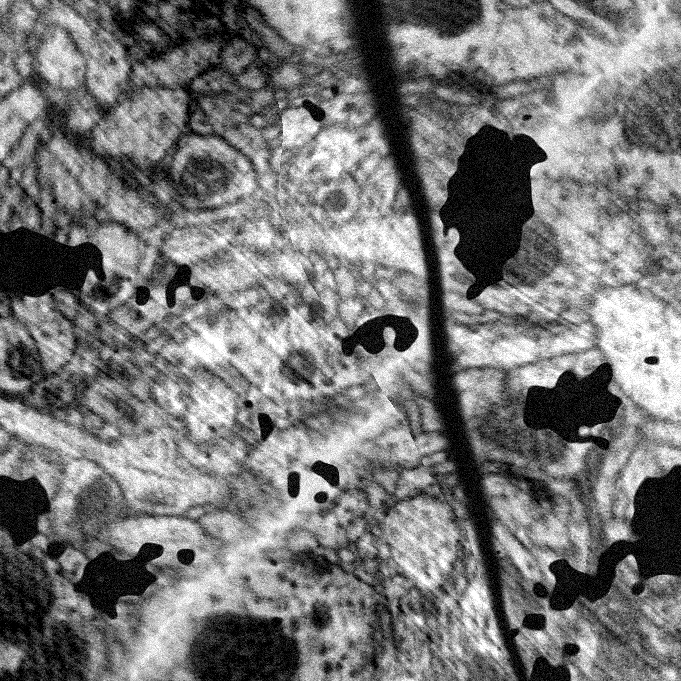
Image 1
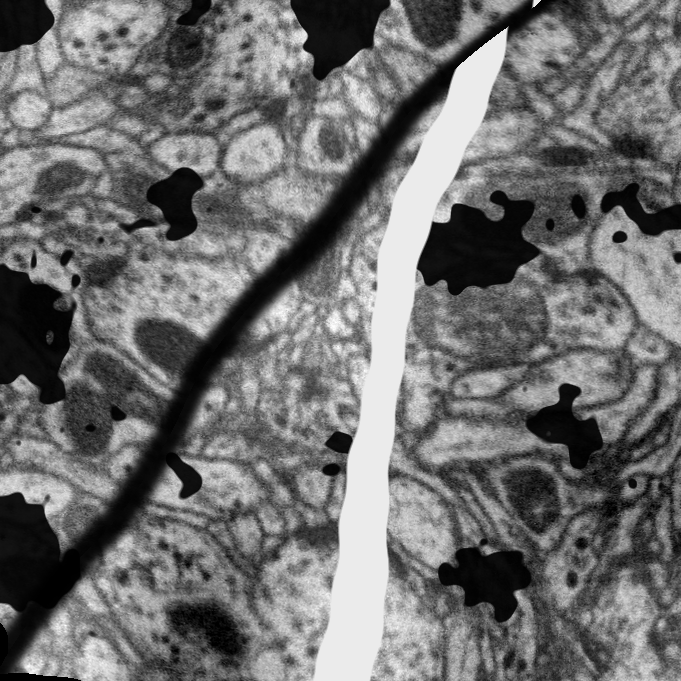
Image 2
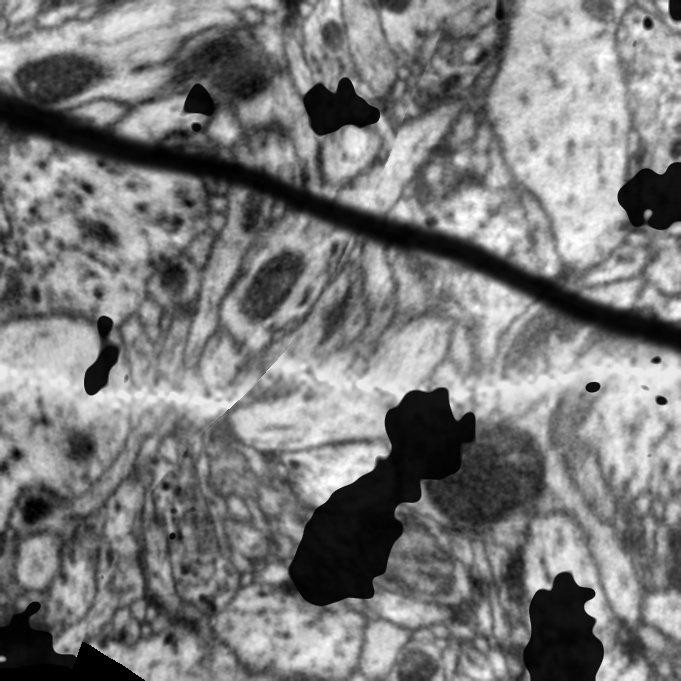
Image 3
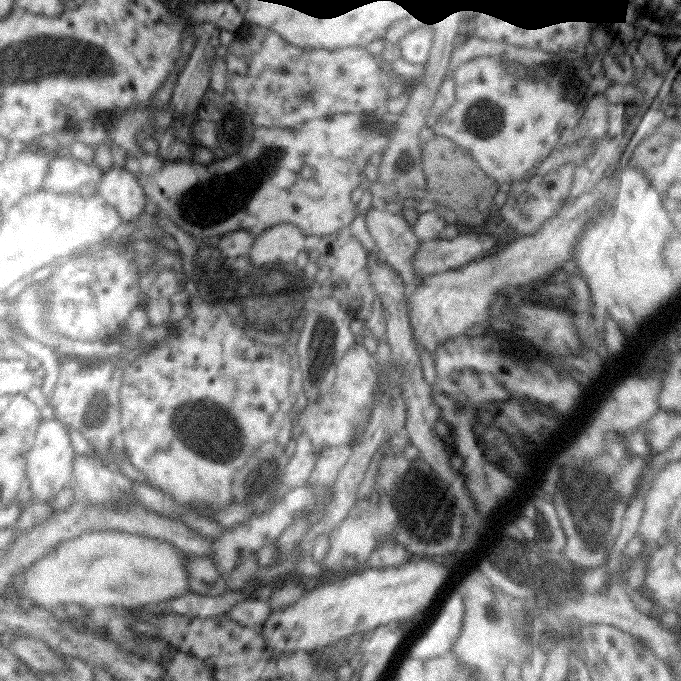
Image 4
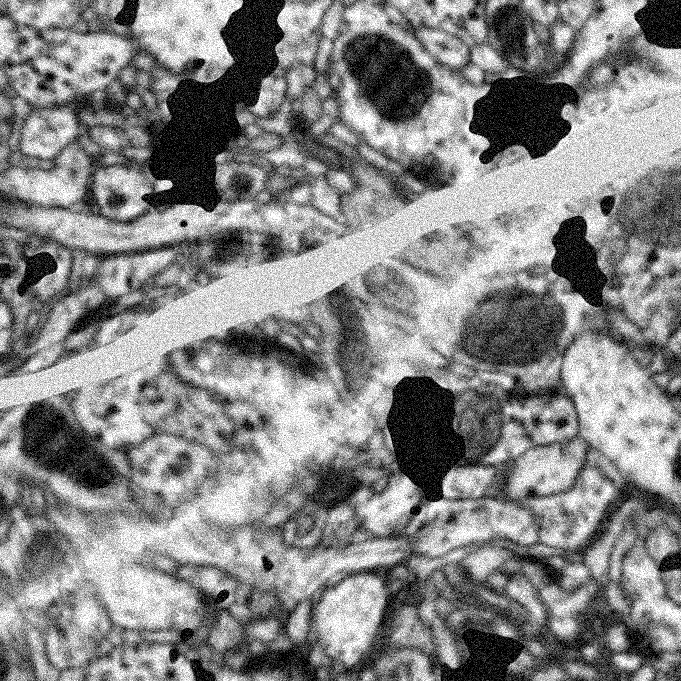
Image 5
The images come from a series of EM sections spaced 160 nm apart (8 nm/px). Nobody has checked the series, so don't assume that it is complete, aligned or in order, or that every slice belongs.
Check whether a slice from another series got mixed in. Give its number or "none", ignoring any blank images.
none

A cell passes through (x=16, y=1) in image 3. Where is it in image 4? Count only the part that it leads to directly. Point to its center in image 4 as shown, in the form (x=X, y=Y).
(x=196, y=77)

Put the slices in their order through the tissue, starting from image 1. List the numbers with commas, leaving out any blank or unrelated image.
1, 5, 2, 4, 3

